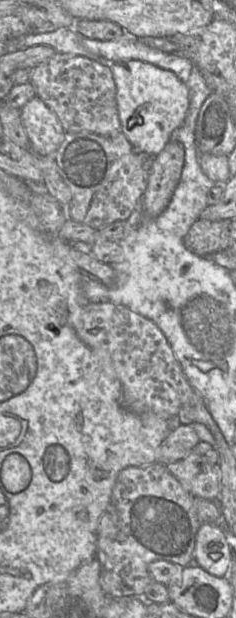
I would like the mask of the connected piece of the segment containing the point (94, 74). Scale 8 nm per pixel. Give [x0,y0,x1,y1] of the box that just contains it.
[32,53,121,135]

